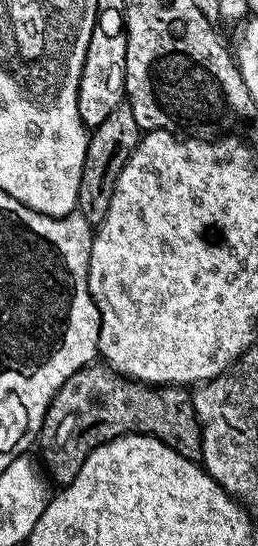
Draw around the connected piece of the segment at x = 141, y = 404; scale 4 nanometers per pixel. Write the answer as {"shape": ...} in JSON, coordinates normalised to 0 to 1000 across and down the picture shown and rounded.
{"shape":[[[384,663],[357,665],[329,674],[302,674],[229,709],[221,722],[198,731],[198,742],[182,747],[151,789],[143,821],[167,826],[167,842],[182,848],[186,861],[198,863],[194,877],[202,881],[213,877],[229,890],[283,883],[283,875],[298,875],[298,861],[314,861],[329,839],[360,822],[407,810],[453,804],[457,799],[512,795],[605,799],[655,819],[678,821],[717,839],[767,844],[787,833],[787,804],[740,729],[744,720],[721,709],[547,703],[535,696],[496,696],[488,689],[461,687],[434,674]]]}

